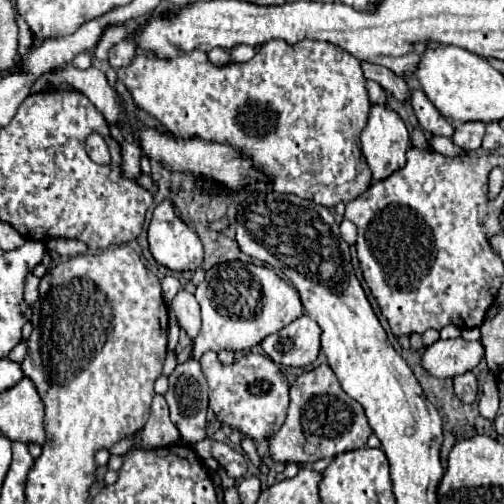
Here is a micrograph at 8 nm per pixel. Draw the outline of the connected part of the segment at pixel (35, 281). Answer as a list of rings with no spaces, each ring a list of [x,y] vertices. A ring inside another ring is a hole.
[[[29,272],[29,276],[25,278],[25,302],[27,304],[35,304],[39,298],[39,278]]]

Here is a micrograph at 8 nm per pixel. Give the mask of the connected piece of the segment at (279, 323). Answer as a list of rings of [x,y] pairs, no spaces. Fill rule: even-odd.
[[[225,262],[217,264],[205,272],[205,280],[197,286],[197,302],[201,304],[203,326],[199,336],[193,340],[193,358],[201,358],[207,350],[249,350],[259,344],[265,336],[279,332],[283,326],[291,324],[303,316],[303,304],[299,300],[297,288],[277,276],[267,266],[255,266],[245,262]]]

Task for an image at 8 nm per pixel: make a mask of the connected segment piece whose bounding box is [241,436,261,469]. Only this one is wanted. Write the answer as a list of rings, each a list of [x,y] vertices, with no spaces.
[[[244,436],[241,439],[241,446],[245,454],[247,454],[247,456],[249,457],[250,461],[259,469],[261,464],[261,458],[257,454],[254,441]]]

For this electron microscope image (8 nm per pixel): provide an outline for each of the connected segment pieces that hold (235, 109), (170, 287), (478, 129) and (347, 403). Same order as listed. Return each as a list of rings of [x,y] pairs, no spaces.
[[[269,40],[249,62],[231,62],[225,66],[213,64],[201,50],[169,60],[137,54],[131,64],[117,70],[117,80],[127,86],[137,108],[155,116],[173,136],[229,144],[269,176],[267,180],[247,184],[247,190],[295,194],[331,208],[339,202],[347,204],[355,200],[371,186],[371,172],[359,148],[359,134],[367,124],[371,108],[365,76],[359,60],[335,44],[317,40],[301,40],[297,44]]]
[[[165,276],[165,278],[161,280],[161,286],[163,286],[163,298],[165,298],[165,302],[171,302],[173,296],[179,292],[181,282],[179,282],[175,276]]]
[[[461,122],[461,124],[455,124],[455,134],[451,140],[463,150],[477,150],[481,146],[483,134],[485,134],[483,122]]]
[[[321,364],[305,374],[301,374],[297,378],[297,382],[291,386],[291,404],[287,410],[287,418],[285,424],[281,426],[281,430],[271,438],[269,450],[273,460],[277,462],[315,462],[321,458],[333,458],[337,454],[343,454],[347,450],[355,450],[367,444],[367,438],[373,434],[373,430],[369,428],[367,416],[361,408],[361,404],[357,404],[351,396],[345,394],[345,390],[341,388],[339,380],[335,378],[333,370],[327,364]]]

